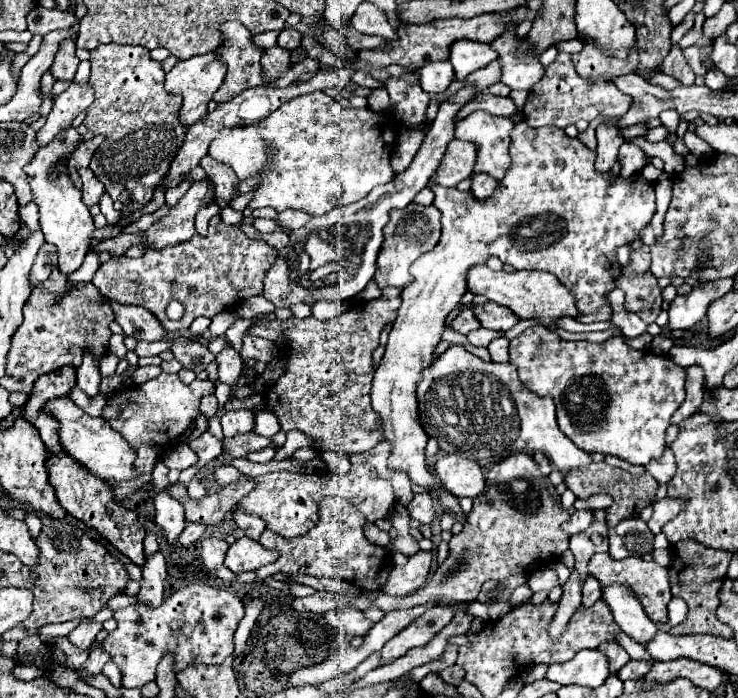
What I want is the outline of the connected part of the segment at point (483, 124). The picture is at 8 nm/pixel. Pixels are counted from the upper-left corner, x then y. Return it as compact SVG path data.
M474 111L466 119L458 121L458 139L472 141L476 145L474 173L488 173L498 181L510 167L510 129L514 121L494 117L490 113Z

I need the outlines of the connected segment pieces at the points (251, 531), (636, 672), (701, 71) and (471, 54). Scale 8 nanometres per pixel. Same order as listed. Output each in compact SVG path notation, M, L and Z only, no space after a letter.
M234 513L234 519L236 519L238 527L244 529L246 537L250 537L254 541L258 541L260 535L262 535L262 531L266 529L266 523L260 517L250 517L246 513Z
M628 661L628 663L620 669L618 677L620 677L622 681L628 681L628 679L630 679L630 673L632 673L634 677L642 677L642 675L646 675L648 671L650 671L650 665L648 665L646 661Z
M702 36L694 45L683 50L684 57L695 75L705 75L707 69L703 63L704 56L711 55L713 41Z
M454 41L454 45L450 45L450 57L448 59L454 65L456 79L464 81L476 69L482 69L488 63L496 61L498 53L494 53L490 49L490 45L486 45L486 43Z

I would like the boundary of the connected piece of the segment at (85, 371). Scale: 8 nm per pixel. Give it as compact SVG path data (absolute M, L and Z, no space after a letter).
M86 349L84 361L82 361L82 365L78 367L76 383L78 383L78 387L80 387L86 395L94 397L94 395L98 395L100 381L102 381L102 375L100 375L100 369L98 369L98 361L94 359L94 353L92 353L90 349Z

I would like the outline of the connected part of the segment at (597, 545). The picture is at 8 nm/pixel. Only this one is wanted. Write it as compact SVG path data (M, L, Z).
M598 509L594 511L594 519L590 523L590 527L582 533L576 533L570 537L570 551L576 557L576 571L582 575L582 581L586 581L588 577L588 561L592 559L594 553L598 551L608 551L608 541L606 541L606 509Z

